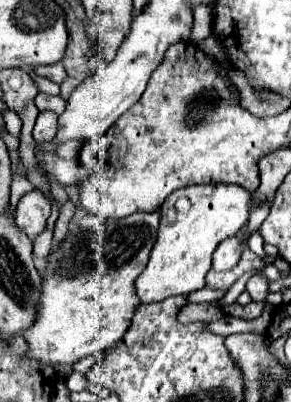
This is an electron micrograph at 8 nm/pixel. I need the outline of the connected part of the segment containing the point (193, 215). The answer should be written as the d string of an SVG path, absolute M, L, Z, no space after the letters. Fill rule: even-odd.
M211 184L211 186L187 186L181 188L173 194L169 194L169 198L165 198L165 202L161 204L161 222L159 222L159 238L151 250L151 258L143 270L143 274L135 280L135 290L137 296L141 300L141 304L151 304L151 302L161 302L169 296L177 296L177 294L191 294L195 290L201 290L205 286L205 274L211 268L211 254L215 252L215 248L219 246L221 240L235 236L241 226L247 222L249 216L249 200L251 200L251 192L243 190L241 186L235 184ZM181 198L189 200L189 210L179 210L177 202Z

